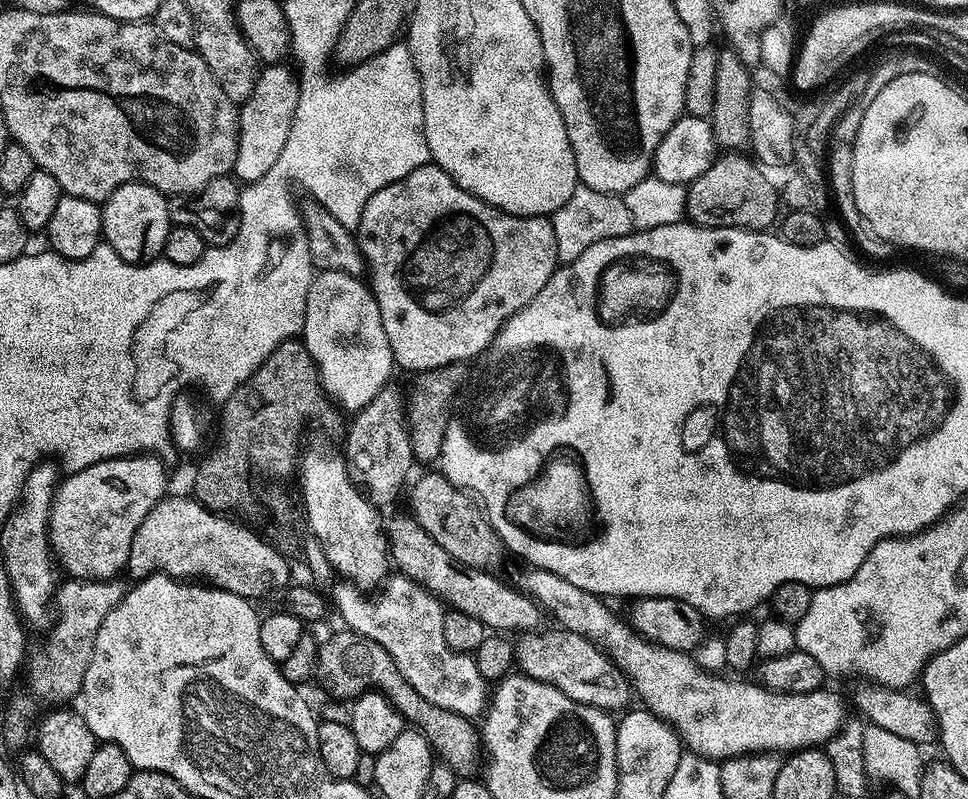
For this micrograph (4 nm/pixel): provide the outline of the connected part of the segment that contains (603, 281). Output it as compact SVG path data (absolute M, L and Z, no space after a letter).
M621 253L613 257L605 269L596 274L596 283L592 292L592 312L602 328L626 330L654 326L656 320L664 320L670 311L677 292L668 292L662 288L678 290L679 269L666 257L643 253Z

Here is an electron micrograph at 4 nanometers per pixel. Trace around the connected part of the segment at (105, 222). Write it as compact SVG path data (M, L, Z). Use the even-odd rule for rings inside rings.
M123 184L102 204L102 236L127 264L151 264L163 253L166 234L173 227L168 213L168 197L154 186Z

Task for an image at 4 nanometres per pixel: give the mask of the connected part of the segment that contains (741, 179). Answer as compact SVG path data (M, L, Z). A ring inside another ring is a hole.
M744 154L717 155L706 174L687 185L686 216L691 223L703 228L749 228L752 232L763 232L777 223L778 188L764 177L763 167L749 160Z

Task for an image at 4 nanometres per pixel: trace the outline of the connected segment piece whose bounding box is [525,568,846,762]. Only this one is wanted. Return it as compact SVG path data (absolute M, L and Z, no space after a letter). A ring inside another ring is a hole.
M532 568L529 571L529 576L526 580L526 590L528 594L540 605L541 609L545 613L548 612L557 620L559 627L566 632L573 632L574 634L582 634L582 638L586 638L592 644L596 644L604 651L610 659L613 660L619 668L624 671L624 677L628 679L631 691L636 692L640 695L640 700L645 704L647 711L653 716L657 716L659 720L664 720L669 726L676 731L680 736L680 743L689 753L705 756L708 760L715 760L717 762L723 762L734 756L747 756L749 754L791 754L798 752L802 748L815 748L817 746L824 746L841 728L844 727L846 721L846 713L844 714L844 700L836 692L828 692L829 690L821 690L818 692L811 692L810 694L786 694L785 692L775 692L769 688L765 688L763 684L759 682L753 682L744 680L748 678L732 678L736 680L727 680L726 677L720 676L724 674L717 674L715 671L703 668L702 665L697 664L695 659L687 652L679 652L678 650L670 650L666 646L656 644L652 640L646 639L646 637L640 635L635 628L632 627L631 623L627 619L619 620L621 617L617 613L612 612L608 609L601 597L594 595L593 592L587 592L586 590L580 589L574 582L566 582L564 576L558 574L550 574L546 570L541 568Z

